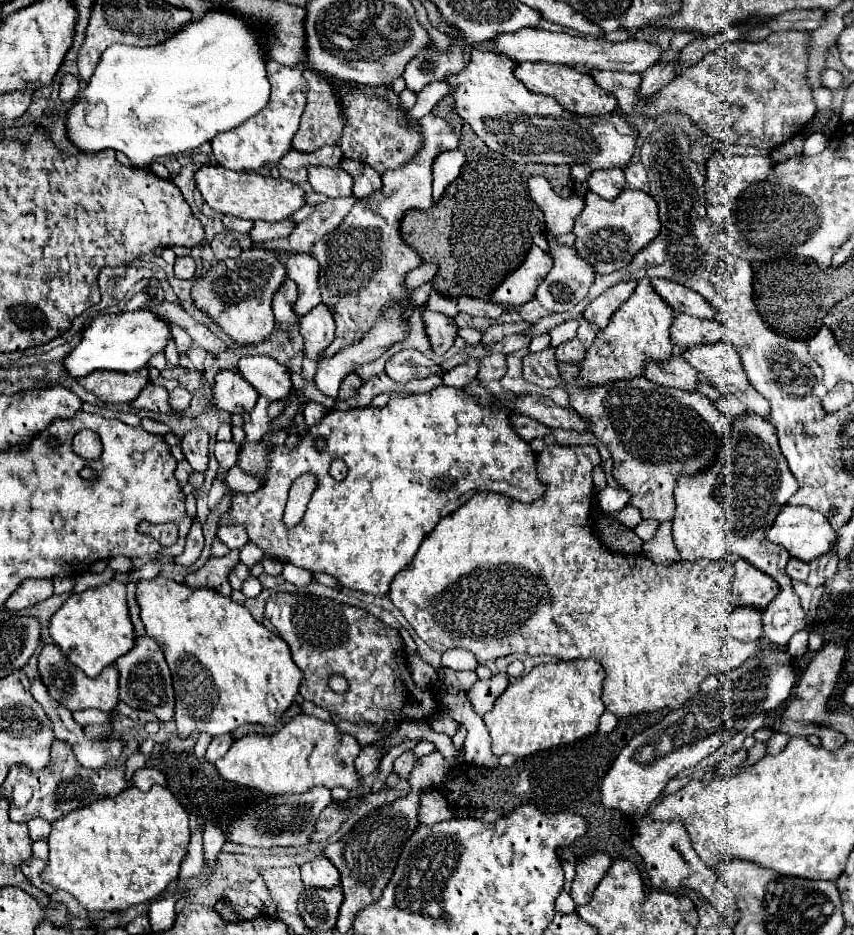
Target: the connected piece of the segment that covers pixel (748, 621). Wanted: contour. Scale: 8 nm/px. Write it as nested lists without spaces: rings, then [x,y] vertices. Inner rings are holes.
[[[735,608],[729,614],[727,630],[741,642],[755,642],[761,638],[761,612],[755,608]]]

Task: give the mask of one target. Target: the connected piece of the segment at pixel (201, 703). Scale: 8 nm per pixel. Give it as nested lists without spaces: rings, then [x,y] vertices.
[[[167,578],[141,580],[137,584],[137,602],[141,608],[141,620],[147,636],[161,644],[167,664],[173,674],[175,688],[175,726],[181,738],[189,738],[193,732],[207,732],[219,736],[233,732],[239,724],[273,726],[280,722],[282,714],[293,704],[303,672],[291,658],[287,644],[261,622],[253,620],[249,610],[229,596],[221,596],[209,588],[187,588]]]

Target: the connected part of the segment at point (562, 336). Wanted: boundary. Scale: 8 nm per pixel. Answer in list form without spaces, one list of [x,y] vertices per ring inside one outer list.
[[[569,320],[569,322],[563,322],[563,324],[555,326],[555,328],[551,328],[549,330],[549,336],[551,336],[551,344],[549,346],[557,348],[559,344],[571,340],[575,336],[575,332],[577,332],[577,320]]]

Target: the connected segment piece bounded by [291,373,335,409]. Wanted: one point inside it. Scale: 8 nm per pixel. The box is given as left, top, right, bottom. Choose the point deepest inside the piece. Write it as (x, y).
(307, 388)

